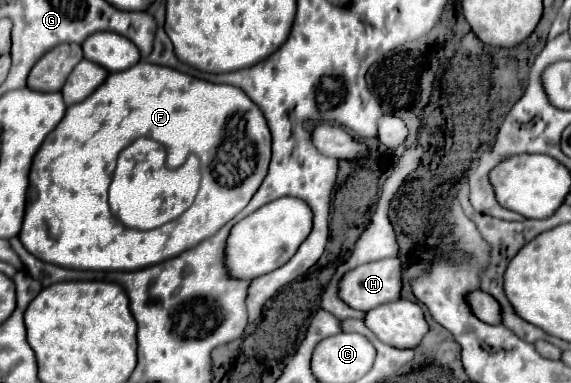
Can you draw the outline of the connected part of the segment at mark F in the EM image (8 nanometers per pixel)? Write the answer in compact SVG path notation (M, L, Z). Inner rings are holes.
M138 62L124 72L112 72L108 80L96 92L92 92L92 96L88 96L88 100L72 104L60 124L46 136L42 148L32 160L28 176L30 186L26 192L26 214L18 238L24 248L38 260L64 268L140 270L154 266L210 238L250 202L268 172L270 142L272 138L264 114L240 88L198 80L174 68ZM140 136L152 138L166 148L168 168L182 166L188 154L196 154L202 168L202 186L194 204L178 220L168 222L152 232L136 232L124 228L112 218L108 208L108 186L116 158L126 148L126 144Z

